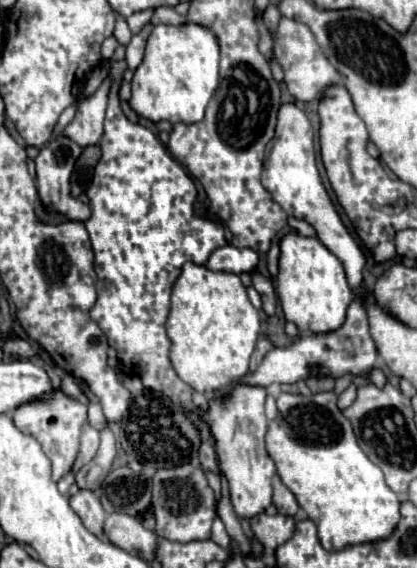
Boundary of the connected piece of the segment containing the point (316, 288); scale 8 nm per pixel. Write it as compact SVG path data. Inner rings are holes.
M289 233L281 239L277 297L281 301L285 319L295 323L299 331L331 333L337 331L347 317L347 309L353 301L351 287L347 283L341 261L315 237L301 237Z

